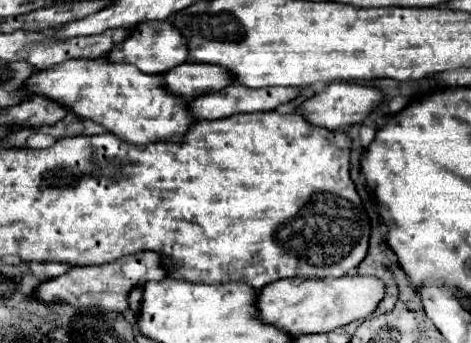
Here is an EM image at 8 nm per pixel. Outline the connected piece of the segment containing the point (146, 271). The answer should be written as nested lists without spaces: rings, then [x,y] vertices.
[[[142,251],[131,257],[123,257],[119,261],[113,263],[103,263],[103,265],[85,265],[85,267],[73,267],[69,273],[55,277],[47,283],[43,283],[39,287],[39,291],[35,293],[41,301],[67,301],[69,305],[75,307],[103,307],[103,309],[111,309],[111,311],[127,311],[129,303],[129,291],[135,285],[145,285],[147,281],[155,279],[165,279],[167,277],[167,269],[161,263],[161,255],[154,251]]]

